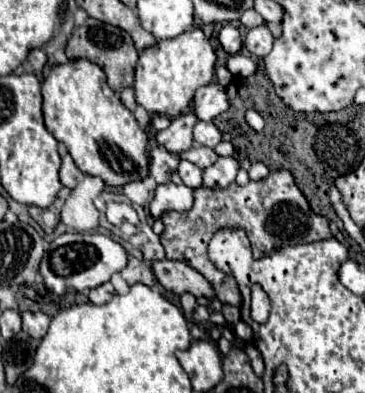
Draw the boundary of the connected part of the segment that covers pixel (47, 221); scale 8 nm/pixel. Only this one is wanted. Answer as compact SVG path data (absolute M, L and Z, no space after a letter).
M63 187L63 189L59 191L59 195L57 195L57 201L55 201L51 207L47 207L47 209L29 207L29 213L33 215L33 219L35 219L35 221L40 224L46 233L52 233L57 226L59 221L57 217L59 217L59 209L61 209L61 203L65 201L65 197L67 197L69 193L71 193L71 191L69 191L67 187Z

